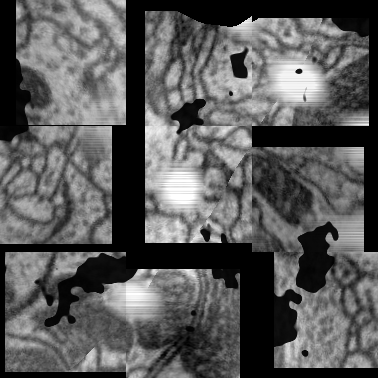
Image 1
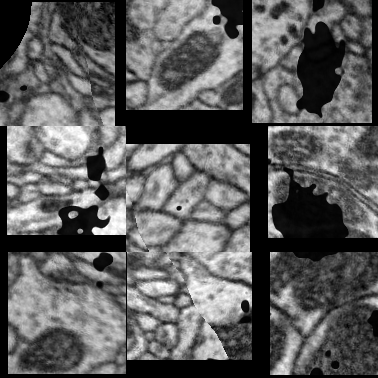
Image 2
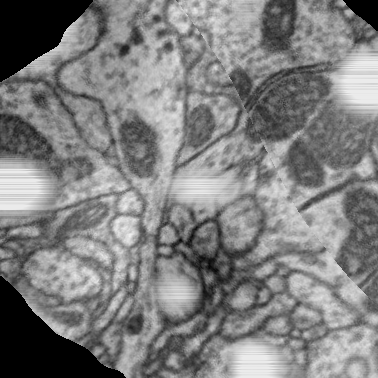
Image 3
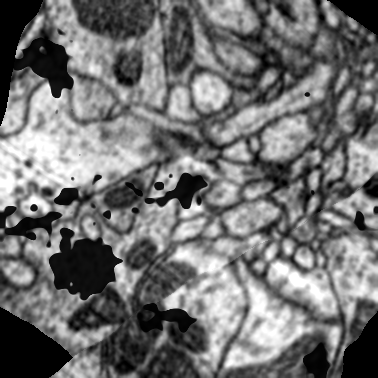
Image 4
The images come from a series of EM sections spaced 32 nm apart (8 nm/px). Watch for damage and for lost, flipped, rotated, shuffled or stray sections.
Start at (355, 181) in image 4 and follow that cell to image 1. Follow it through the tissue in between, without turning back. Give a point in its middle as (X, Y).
(61, 103)

